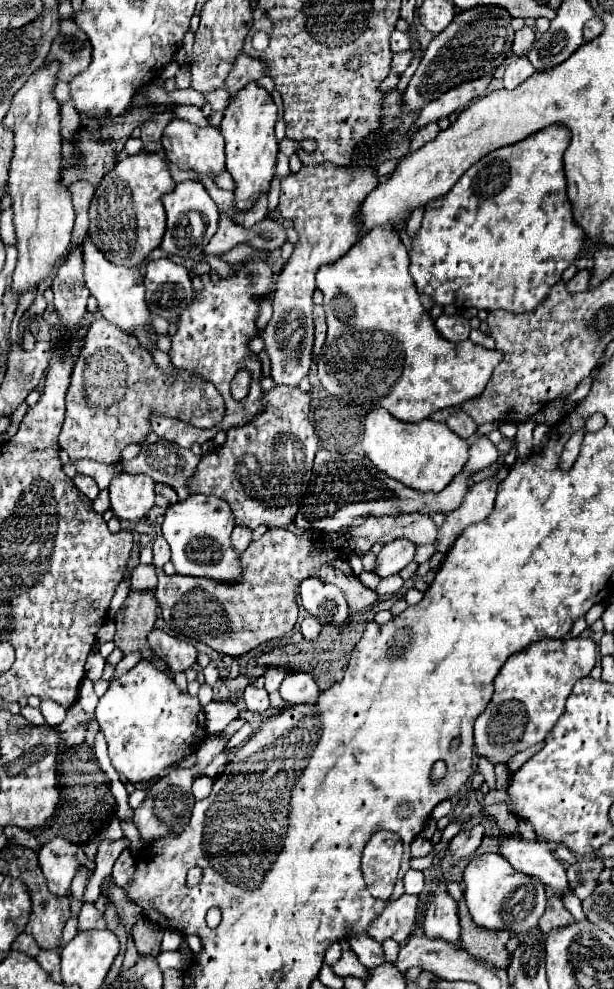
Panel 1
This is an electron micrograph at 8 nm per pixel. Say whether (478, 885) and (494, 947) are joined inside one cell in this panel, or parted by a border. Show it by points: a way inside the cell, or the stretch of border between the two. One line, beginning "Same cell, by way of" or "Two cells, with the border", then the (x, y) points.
Two cells, with the border (463, 899), (475, 925), (491, 931), (508, 930), (511, 935)

